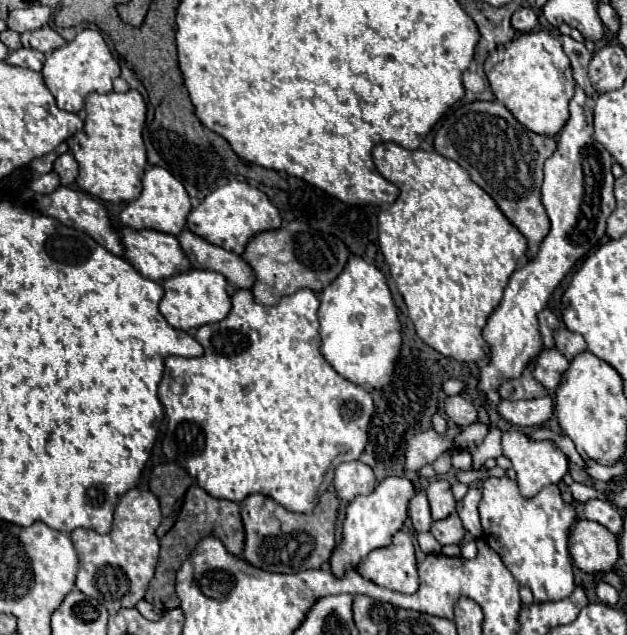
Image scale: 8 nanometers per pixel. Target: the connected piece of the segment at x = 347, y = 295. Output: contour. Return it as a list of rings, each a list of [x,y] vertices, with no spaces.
[[[350,257],[344,271],[332,281],[320,295],[320,337],[322,345],[320,351],[326,357],[326,361],[348,381],[360,387],[370,387],[370,389],[382,389],[390,383],[400,349],[402,349],[402,325],[398,319],[398,311],[392,299],[392,293],[388,289],[386,277],[380,273],[378,267],[366,263],[362,257]]]

